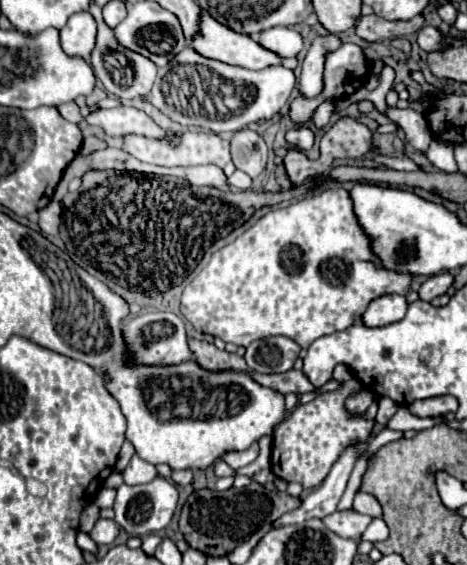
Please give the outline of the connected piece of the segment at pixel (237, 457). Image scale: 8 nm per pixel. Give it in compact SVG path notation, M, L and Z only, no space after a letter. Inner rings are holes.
M252 444L252 446L250 446L248 450L244 450L244 452L226 452L226 454L222 456L222 460L224 460L230 468L238 470L238 468L250 464L256 456L258 456L258 444Z

